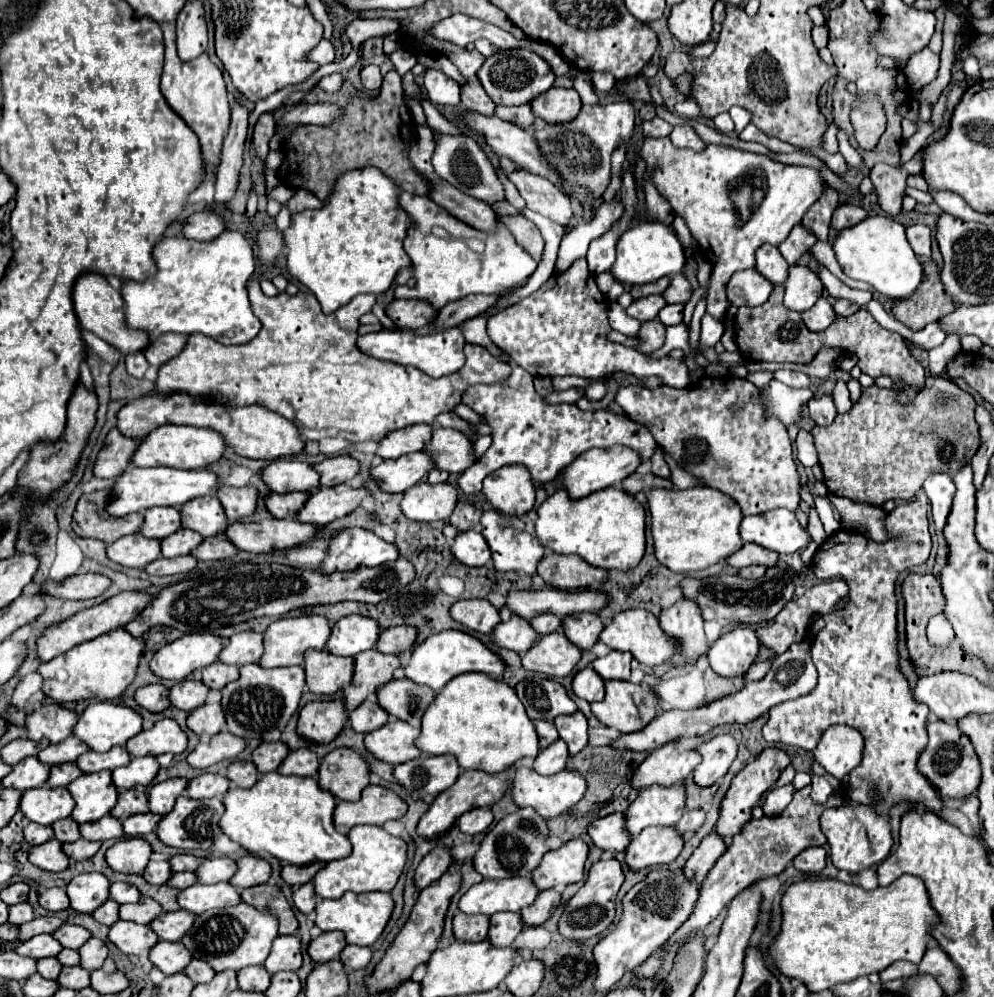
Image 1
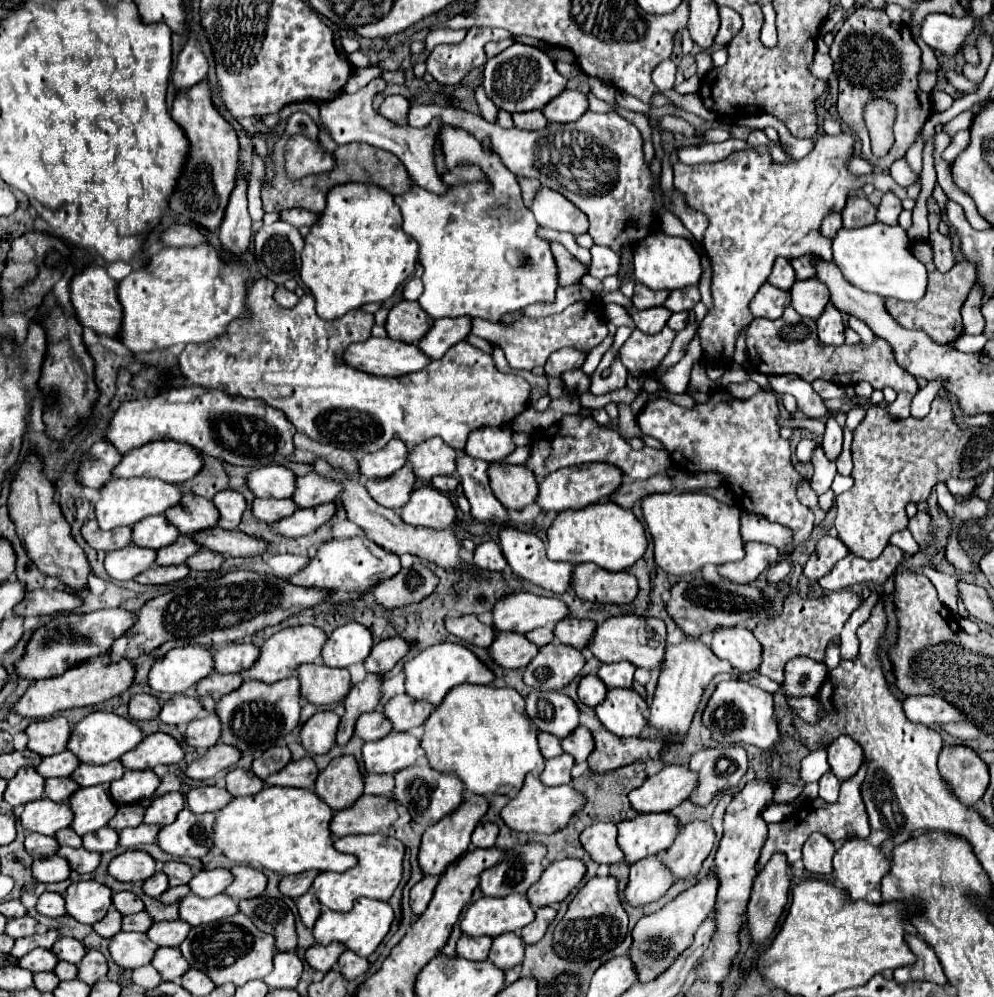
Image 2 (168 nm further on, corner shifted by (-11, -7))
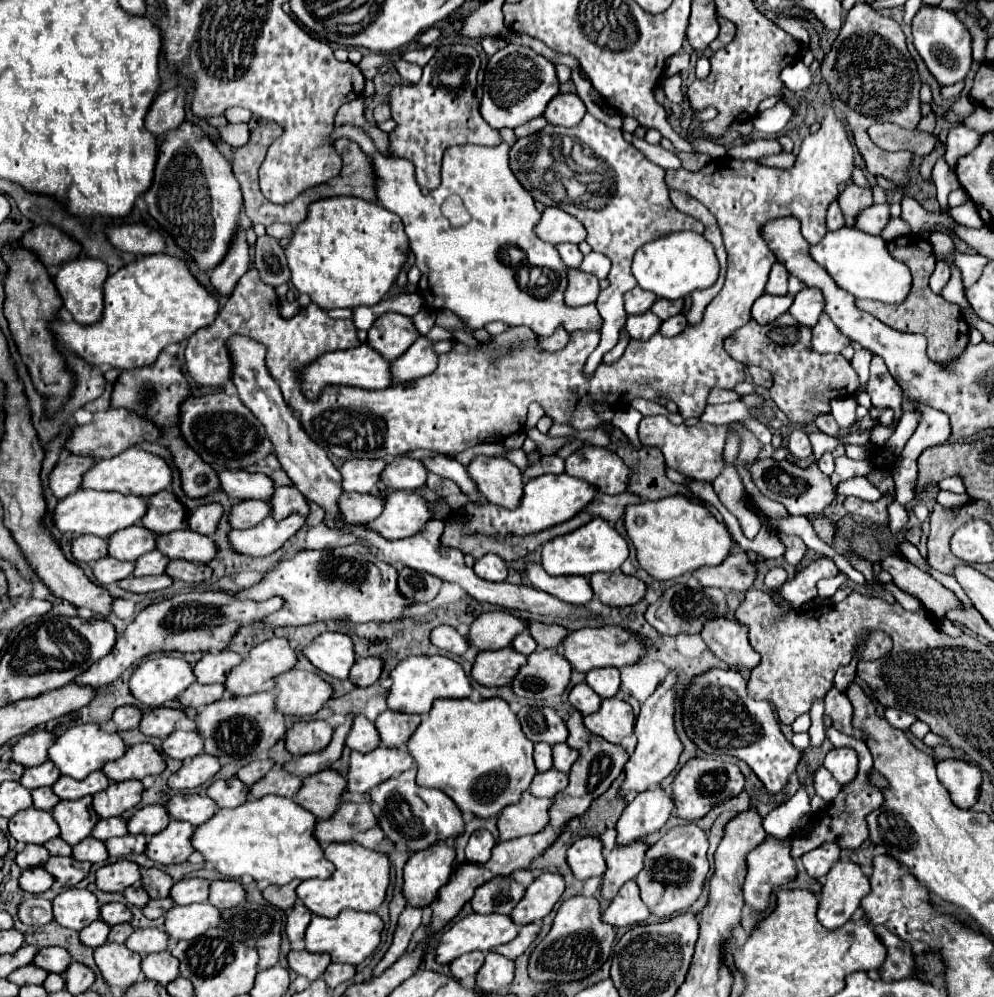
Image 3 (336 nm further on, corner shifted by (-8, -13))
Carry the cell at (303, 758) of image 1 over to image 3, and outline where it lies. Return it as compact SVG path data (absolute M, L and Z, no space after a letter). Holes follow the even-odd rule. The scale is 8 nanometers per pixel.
M274 765L258 783L250 787L250 797L260 799L264 795L280 795L294 799L300 785L302 779L298 779L296 775L288 775L288 771L282 771L280 765Z

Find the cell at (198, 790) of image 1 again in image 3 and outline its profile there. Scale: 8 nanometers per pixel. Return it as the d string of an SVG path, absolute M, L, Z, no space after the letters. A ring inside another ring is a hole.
M178 793L170 799L166 811L172 819L178 821L188 821L194 827L202 825L204 821L208 821L214 813L216 813L216 803L210 797L202 797L202 795L194 795L194 793Z

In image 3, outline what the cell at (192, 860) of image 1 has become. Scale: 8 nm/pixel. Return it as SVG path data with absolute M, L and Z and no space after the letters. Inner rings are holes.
M152 867L152 869L142 869L142 889L148 893L150 899L162 899L168 897L170 887L174 885L172 877L166 875L164 871Z

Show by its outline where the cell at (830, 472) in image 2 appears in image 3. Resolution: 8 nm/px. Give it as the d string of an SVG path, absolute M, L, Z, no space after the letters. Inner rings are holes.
M802 429L792 431L790 441L788 441L788 449L792 451L794 457L810 457L812 455L812 447L810 447L808 435Z

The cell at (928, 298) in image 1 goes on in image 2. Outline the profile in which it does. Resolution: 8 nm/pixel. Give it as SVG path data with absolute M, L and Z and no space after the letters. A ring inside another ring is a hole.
M927 241L913 243L911 249L913 249L913 255L919 257L919 261L927 267L927 273L929 273L927 293L917 303L905 303L905 301L897 301L897 299L889 297L889 299L885 299L885 307L901 327L925 331L935 343L951 343L961 335L961 307L967 301L967 295L973 287L975 267L969 261L959 261L953 265L951 271L941 273L934 265L933 253L931 253L931 247Z

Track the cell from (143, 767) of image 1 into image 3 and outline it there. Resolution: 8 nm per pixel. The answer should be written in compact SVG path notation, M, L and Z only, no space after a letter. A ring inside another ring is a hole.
M122 781L122 783L110 783L106 791L100 791L94 795L94 811L102 819L120 817L124 811L136 807L140 803L142 795L142 783L140 781Z

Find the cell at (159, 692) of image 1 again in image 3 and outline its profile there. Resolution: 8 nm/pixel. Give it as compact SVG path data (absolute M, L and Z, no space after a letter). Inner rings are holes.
M124 705L124 707L118 707L118 709L114 711L112 721L116 723L118 731L128 731L128 729L138 727L140 717L142 717L142 713L140 713L138 707L134 707L134 705Z

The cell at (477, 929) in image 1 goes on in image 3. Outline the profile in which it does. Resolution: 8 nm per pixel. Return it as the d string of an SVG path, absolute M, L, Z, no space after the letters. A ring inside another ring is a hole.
M474 951L474 953L466 953L462 957L458 957L454 963L450 963L450 971L452 977L458 981L464 981L468 977L474 977L478 973L478 969L484 963L484 953L482 951Z

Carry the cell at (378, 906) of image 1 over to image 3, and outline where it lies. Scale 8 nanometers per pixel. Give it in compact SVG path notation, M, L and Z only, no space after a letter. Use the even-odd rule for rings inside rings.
M340 911L336 917L318 917L312 915L312 921L306 929L306 951L310 953L328 953L332 957L332 963L350 963L358 965L362 963L380 943L382 933L382 919L376 913L362 913L362 911Z

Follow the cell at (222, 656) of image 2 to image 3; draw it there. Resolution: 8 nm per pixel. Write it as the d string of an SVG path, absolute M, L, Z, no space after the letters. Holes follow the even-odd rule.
M218 651L218 653L206 653L196 665L194 675L198 683L224 683L226 675L232 667L236 667L242 661L242 657L234 651Z

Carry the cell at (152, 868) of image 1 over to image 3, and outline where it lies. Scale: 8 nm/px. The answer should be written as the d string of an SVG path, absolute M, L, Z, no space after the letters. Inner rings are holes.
M132 885L132 887L128 887L126 891L124 891L124 897L126 897L126 901L128 903L132 903L132 905L136 905L136 907L144 907L146 903L148 903L148 895L146 895L146 891L142 891L142 885Z

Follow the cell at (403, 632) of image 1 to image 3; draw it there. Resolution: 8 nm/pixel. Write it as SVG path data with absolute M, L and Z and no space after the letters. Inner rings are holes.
M366 657L366 659L360 659L352 665L348 679L356 687L368 687L378 681L380 673L382 673L382 661L374 659L374 657Z

